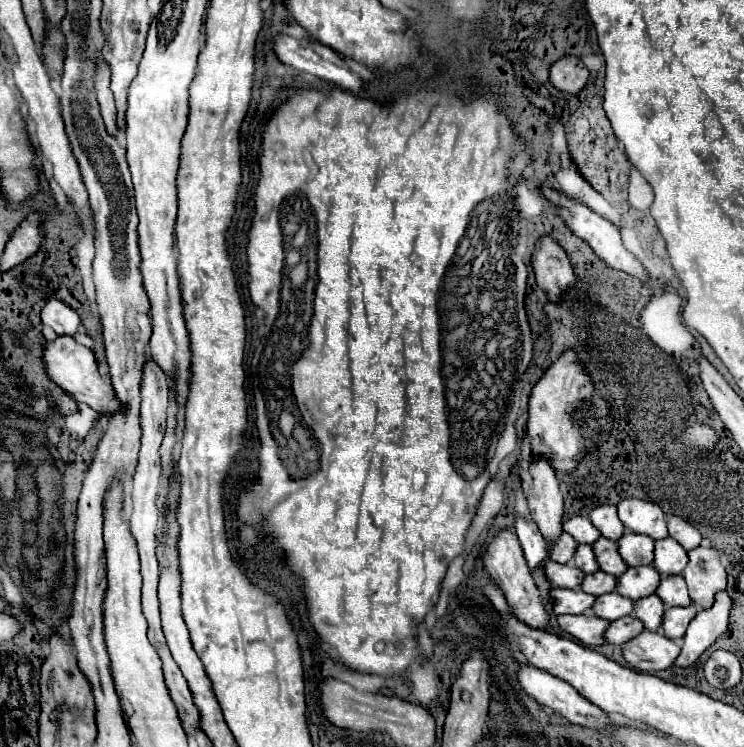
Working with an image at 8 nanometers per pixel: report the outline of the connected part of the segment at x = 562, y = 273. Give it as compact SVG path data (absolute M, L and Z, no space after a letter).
M543 236L537 240L531 256L531 266L537 284L549 294L553 302L559 300L563 290L575 282L567 252L551 236Z

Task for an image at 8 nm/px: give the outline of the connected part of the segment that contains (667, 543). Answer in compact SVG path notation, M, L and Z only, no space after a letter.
M663 538L655 542L655 560L653 560L653 568L661 574L661 576L673 576L673 574L681 574L683 568L687 566L687 552L679 546L679 542L671 540L671 538Z

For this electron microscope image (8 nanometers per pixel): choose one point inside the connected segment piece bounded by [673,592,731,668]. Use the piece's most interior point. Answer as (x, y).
(707, 626)

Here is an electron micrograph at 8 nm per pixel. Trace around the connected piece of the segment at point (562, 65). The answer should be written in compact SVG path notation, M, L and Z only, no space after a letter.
M575 56L559 58L549 70L549 82L567 94L577 94L589 78L589 70L585 64Z

